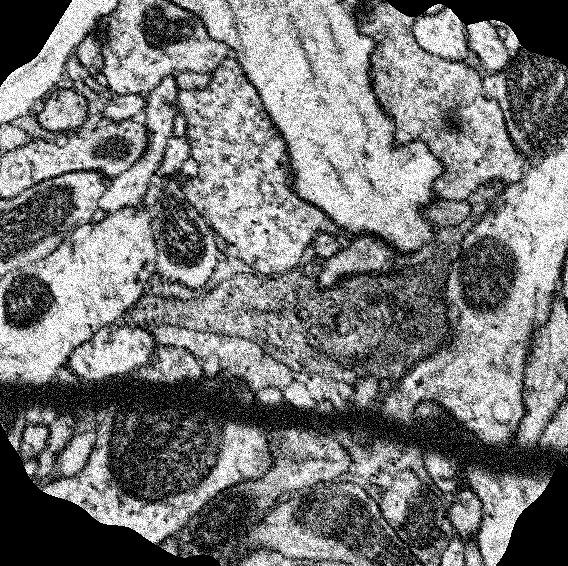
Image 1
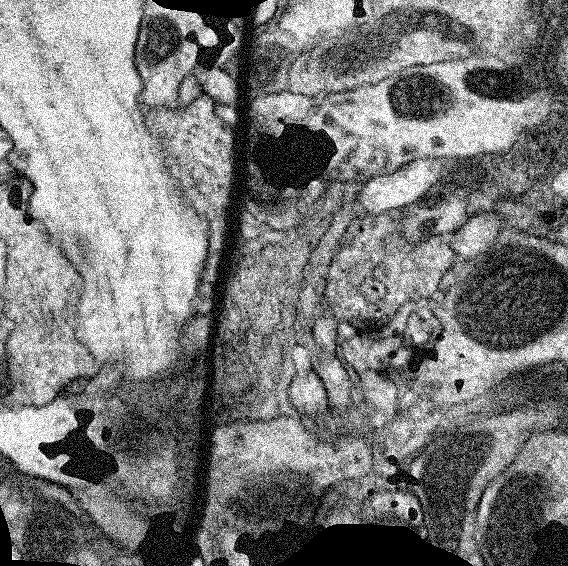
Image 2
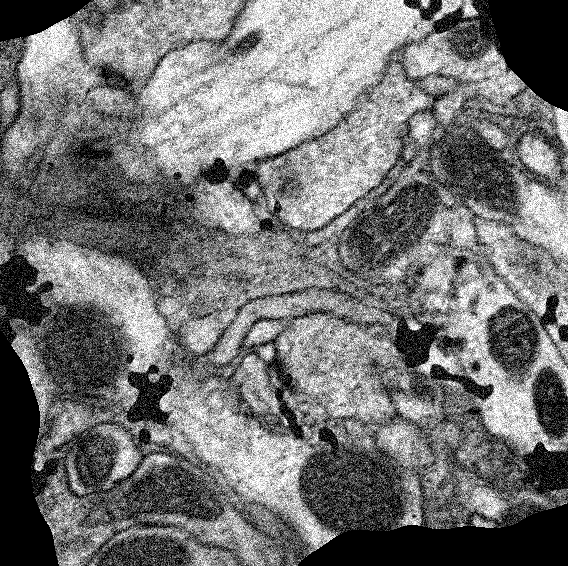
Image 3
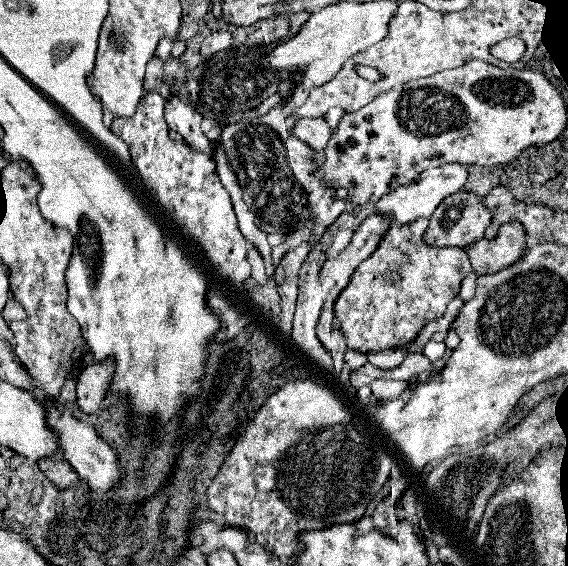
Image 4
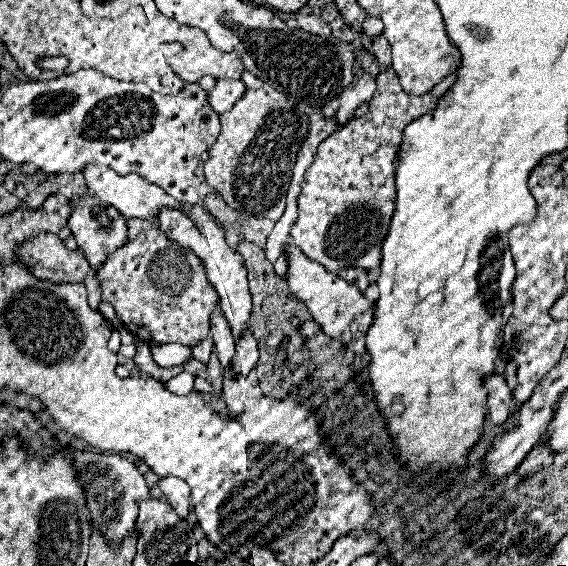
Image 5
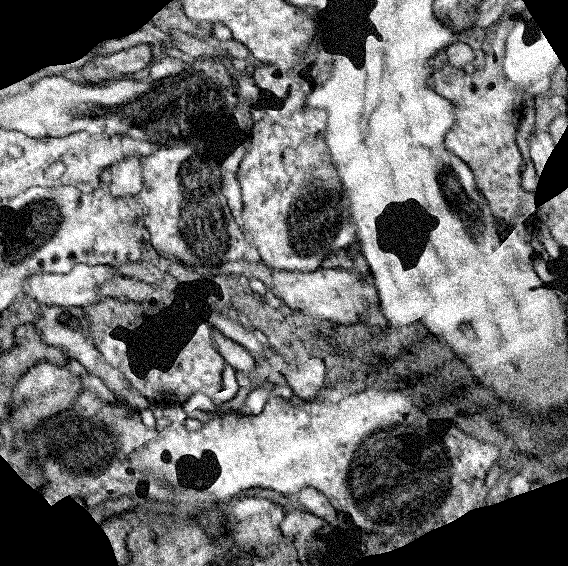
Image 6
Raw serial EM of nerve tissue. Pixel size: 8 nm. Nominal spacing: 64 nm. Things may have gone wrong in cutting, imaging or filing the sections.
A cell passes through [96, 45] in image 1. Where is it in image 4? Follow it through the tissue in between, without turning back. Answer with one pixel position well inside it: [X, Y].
[194, 2]

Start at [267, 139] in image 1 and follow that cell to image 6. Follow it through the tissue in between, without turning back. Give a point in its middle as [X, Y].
[296, 210]

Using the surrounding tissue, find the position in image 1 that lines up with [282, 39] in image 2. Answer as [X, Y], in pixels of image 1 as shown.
[66, 154]

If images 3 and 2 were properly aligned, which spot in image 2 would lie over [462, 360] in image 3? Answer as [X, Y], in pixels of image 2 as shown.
[427, 152]

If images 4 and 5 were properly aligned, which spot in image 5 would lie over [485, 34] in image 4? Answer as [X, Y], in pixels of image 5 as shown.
[69, 45]

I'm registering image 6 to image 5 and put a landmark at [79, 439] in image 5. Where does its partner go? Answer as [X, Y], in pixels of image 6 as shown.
[194, 505]

